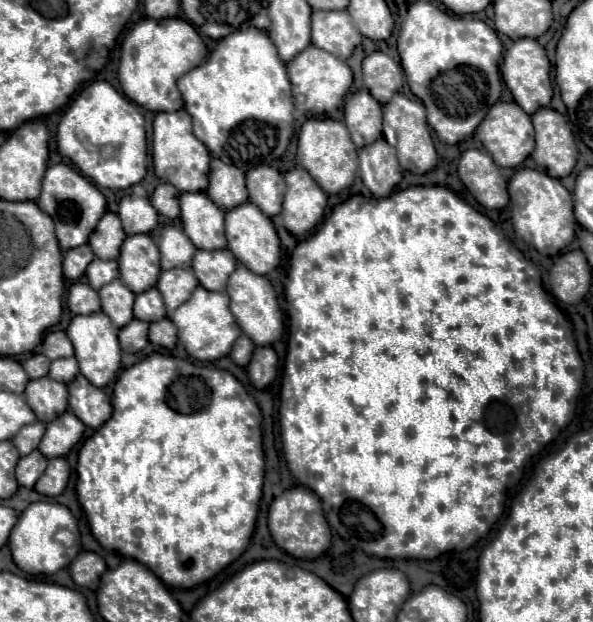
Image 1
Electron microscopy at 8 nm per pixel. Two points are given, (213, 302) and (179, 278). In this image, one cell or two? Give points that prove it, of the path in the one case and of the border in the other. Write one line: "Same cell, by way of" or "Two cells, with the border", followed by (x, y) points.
Two cells, with the border (170, 316), (180, 305), (183, 305), (190, 299), (191, 294), (199, 286)

